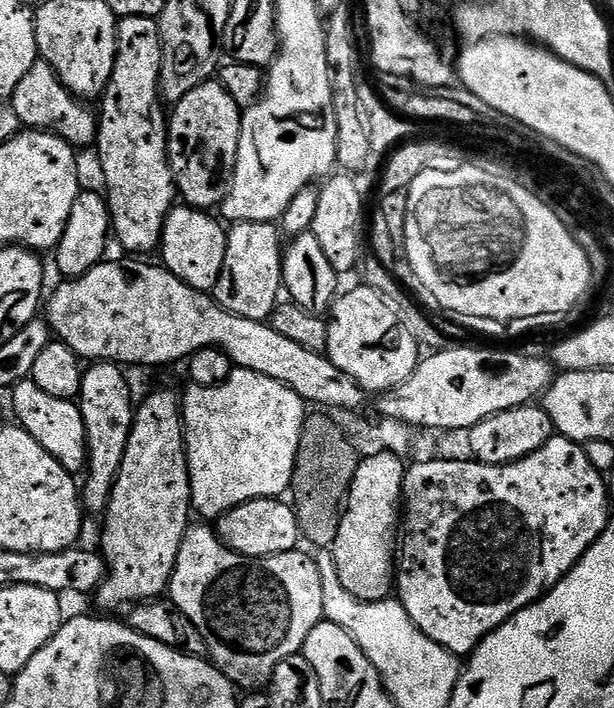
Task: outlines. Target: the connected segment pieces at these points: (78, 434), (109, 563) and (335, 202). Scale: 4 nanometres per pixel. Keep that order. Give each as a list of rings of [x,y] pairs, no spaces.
[[[31,378],[18,382],[11,389],[10,396],[12,408],[20,419],[17,420],[19,427],[27,430],[66,471],[73,474],[83,473],[88,463],[88,443],[79,403],[46,394],[42,386],[38,386]]]
[[[152,392],[141,404],[139,401],[135,409],[130,442],[126,442],[126,454],[122,458],[120,472],[116,475],[112,496],[108,499],[108,511],[102,516],[104,533],[100,536],[98,551],[104,557],[106,575],[94,593],[98,607],[123,609],[137,602],[151,602],[169,591],[184,531],[190,527],[188,512],[191,508],[192,491],[188,473],[188,448],[184,444],[181,397],[172,392]]]
[[[333,174],[323,181],[319,189],[318,210],[314,213],[314,222],[310,231],[322,245],[322,251],[330,266],[338,274],[357,271],[366,248],[366,208],[364,212],[364,196],[360,188],[348,176]]]

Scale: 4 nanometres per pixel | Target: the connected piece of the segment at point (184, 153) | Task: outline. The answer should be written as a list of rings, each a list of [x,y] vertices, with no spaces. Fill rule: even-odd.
[[[218,82],[199,84],[197,88],[190,90],[190,94],[175,101],[173,108],[176,109],[173,112],[171,109],[168,121],[168,161],[176,179],[177,193],[182,197],[185,205],[201,210],[219,209],[232,185],[242,110]]]

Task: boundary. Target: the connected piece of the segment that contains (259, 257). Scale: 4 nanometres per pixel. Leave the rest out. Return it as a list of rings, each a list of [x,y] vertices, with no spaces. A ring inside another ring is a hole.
[[[242,222],[227,229],[226,262],[214,289],[214,299],[238,318],[267,321],[282,300],[284,248],[282,232],[275,223]]]

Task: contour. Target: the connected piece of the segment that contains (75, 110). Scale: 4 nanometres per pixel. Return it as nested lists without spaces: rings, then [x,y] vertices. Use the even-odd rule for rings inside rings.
[[[43,62],[30,66],[26,78],[18,82],[18,90],[14,90],[10,101],[14,114],[18,114],[21,125],[28,130],[52,132],[77,150],[91,149],[96,143],[98,116],[95,111],[83,108],[81,101],[69,92],[56,76],[54,69]]]

